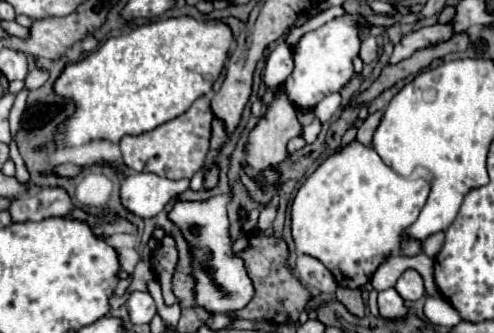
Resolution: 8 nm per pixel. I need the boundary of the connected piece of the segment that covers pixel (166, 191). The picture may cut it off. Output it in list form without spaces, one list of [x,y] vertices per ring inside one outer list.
[[[131,174],[121,184],[121,204],[139,218],[157,216],[173,196],[183,194],[189,180],[167,180],[155,174]]]

